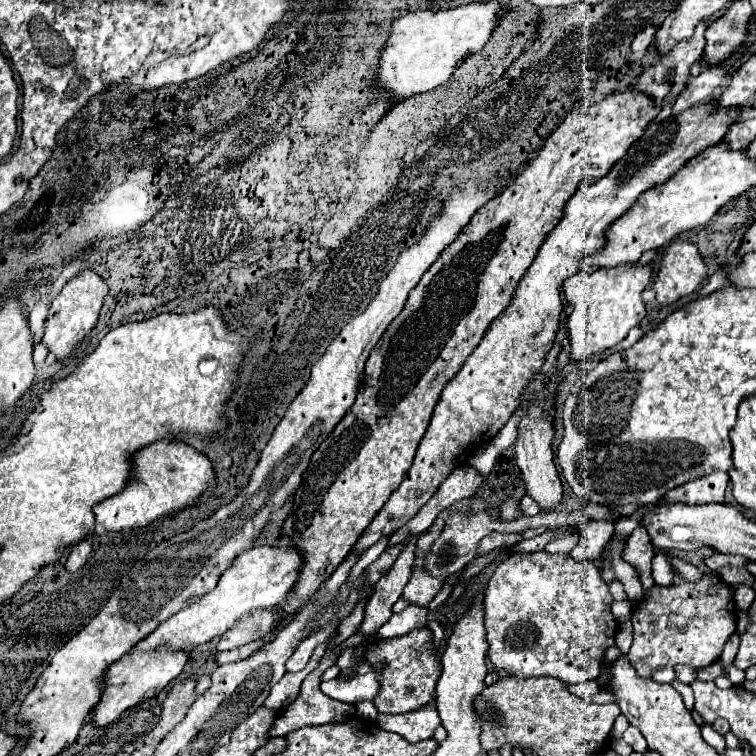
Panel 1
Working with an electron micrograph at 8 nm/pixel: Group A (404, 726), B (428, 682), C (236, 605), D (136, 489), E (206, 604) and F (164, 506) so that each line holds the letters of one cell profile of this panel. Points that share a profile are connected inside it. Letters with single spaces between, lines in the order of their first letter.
A
B
C E
D F

